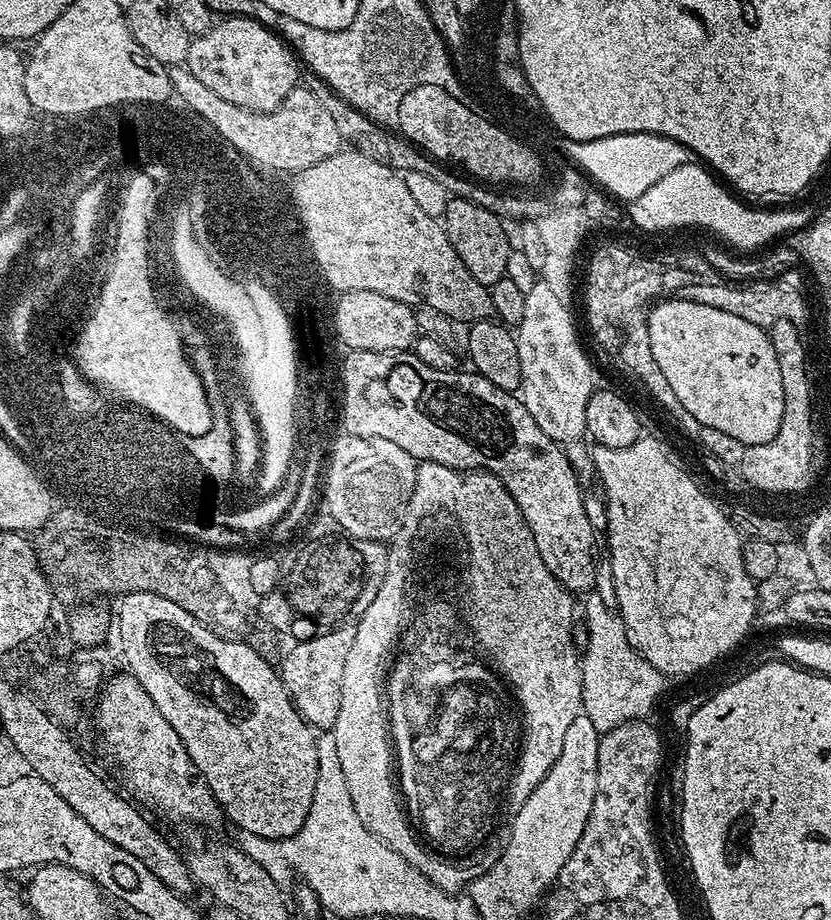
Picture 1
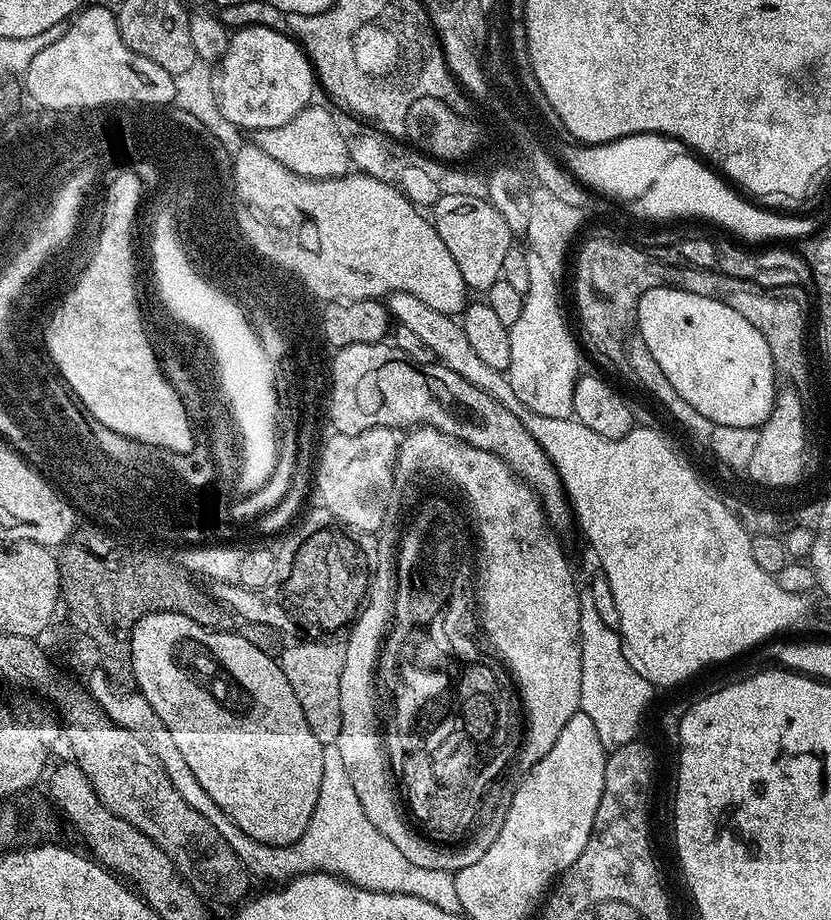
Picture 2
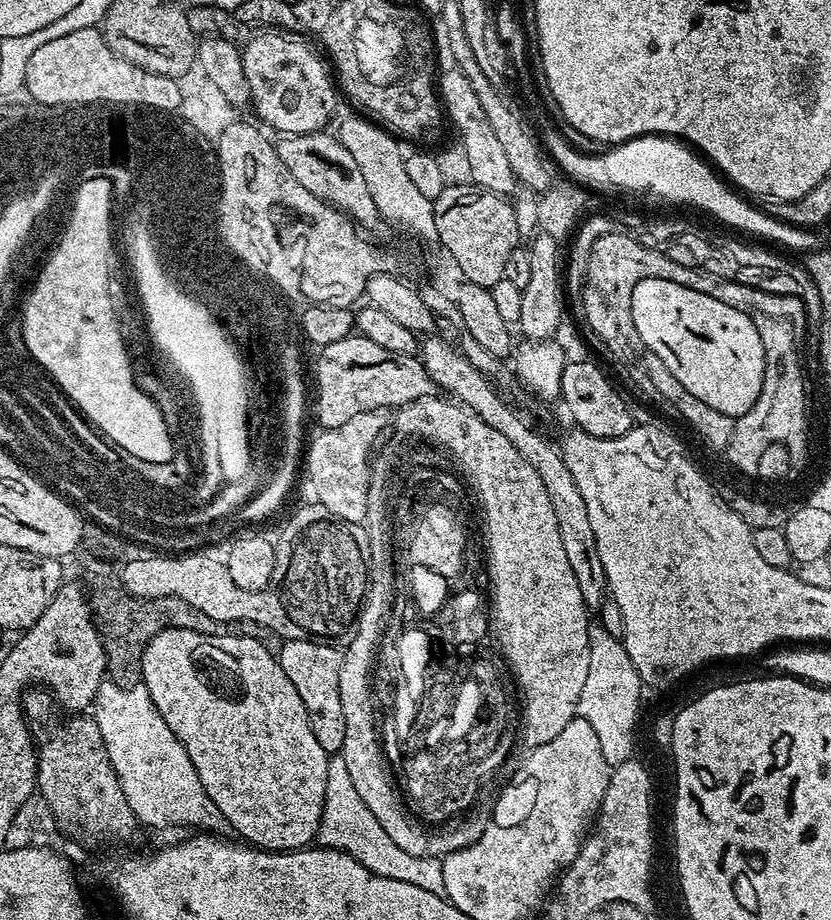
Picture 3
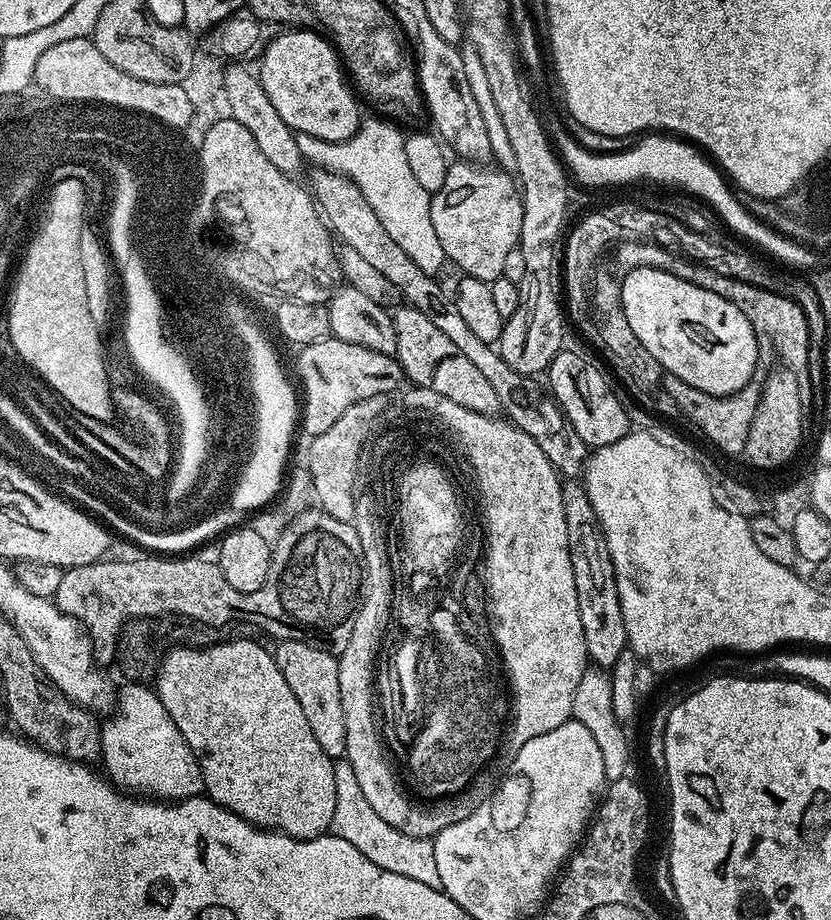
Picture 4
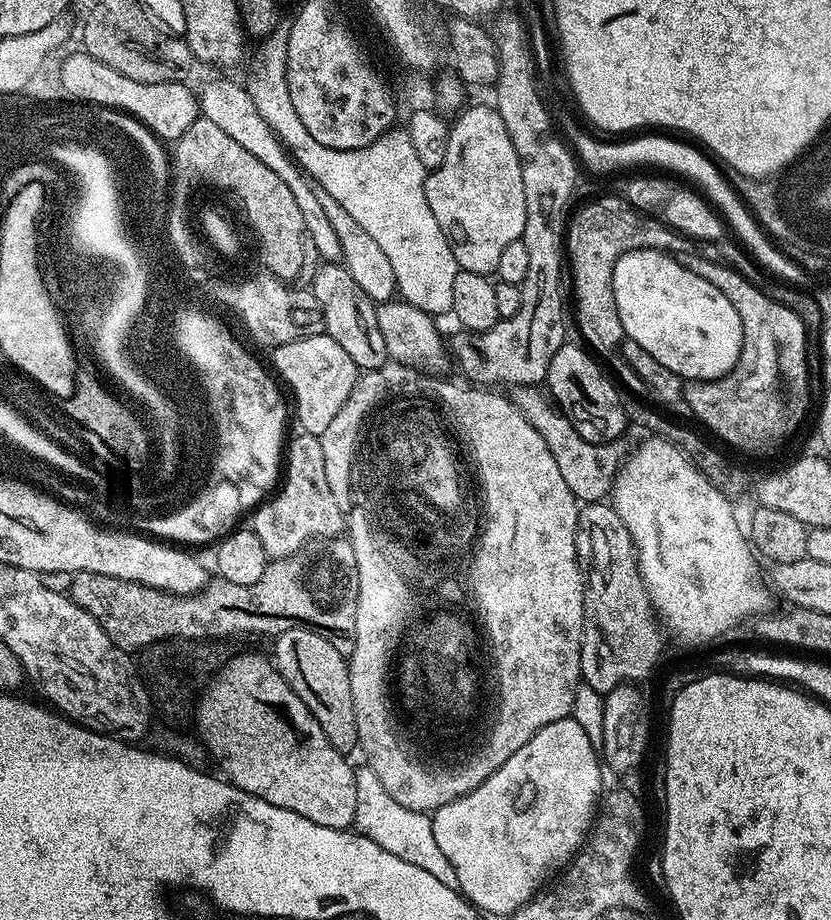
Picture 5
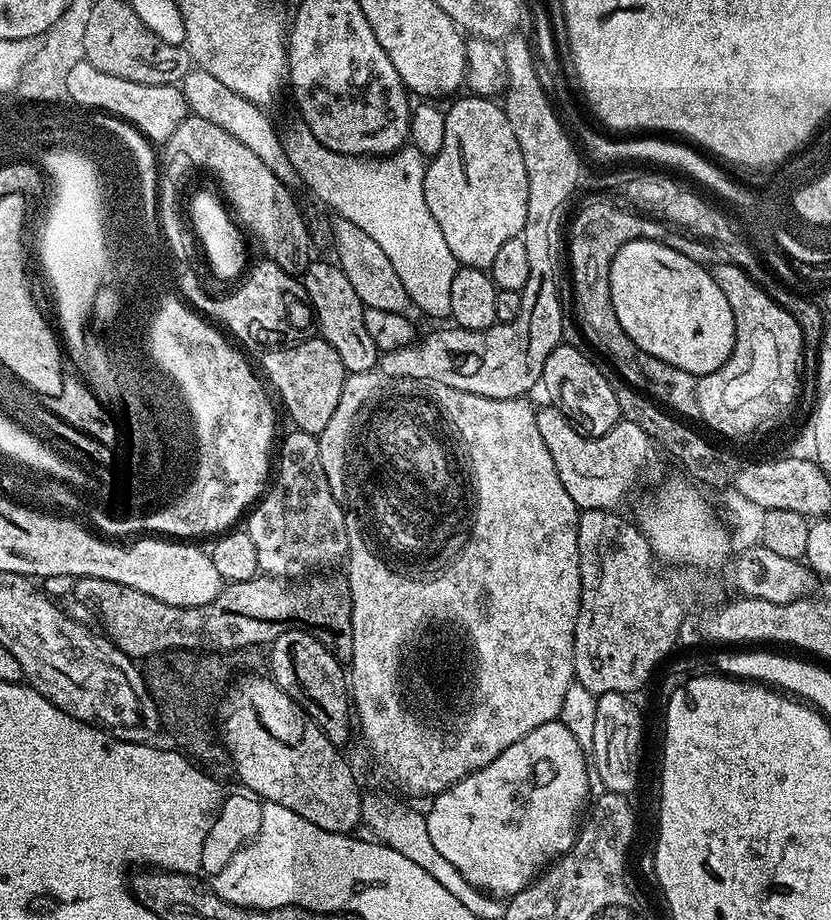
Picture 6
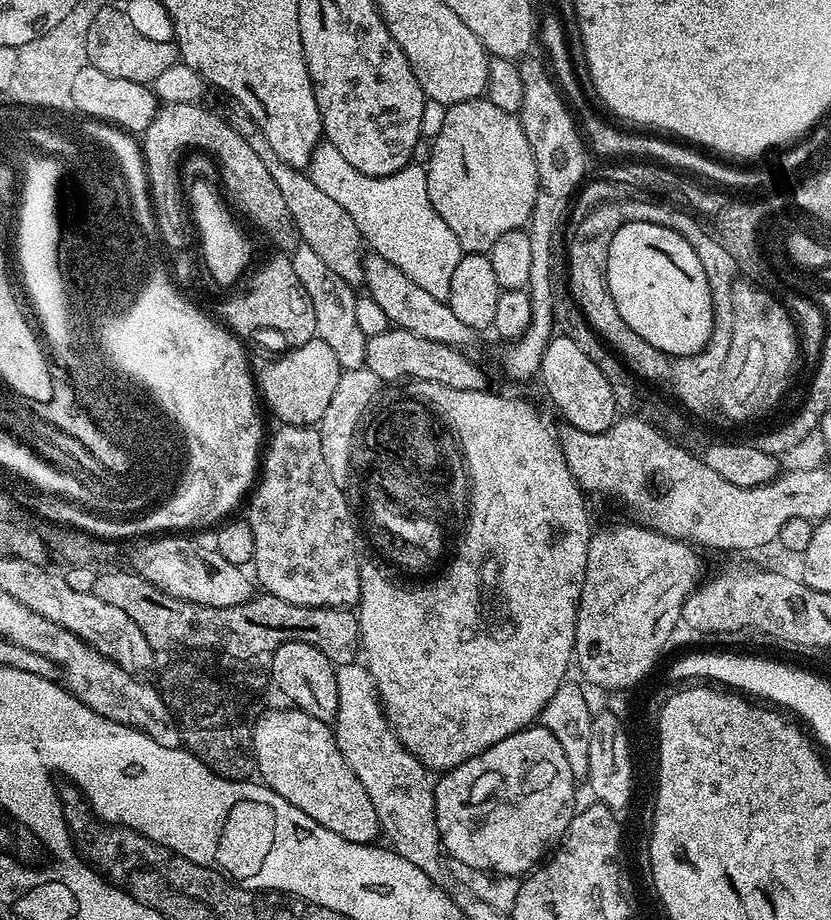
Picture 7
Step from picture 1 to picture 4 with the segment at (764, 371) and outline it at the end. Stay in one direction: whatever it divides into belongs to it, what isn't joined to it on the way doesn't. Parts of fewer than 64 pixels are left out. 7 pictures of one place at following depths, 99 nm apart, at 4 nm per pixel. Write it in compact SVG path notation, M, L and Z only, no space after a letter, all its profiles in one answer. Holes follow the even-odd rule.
M639 268L627 270L620 281L622 290L622 310L626 312L626 322L630 322L630 330L638 337L638 342L660 363L665 373L677 375L683 382L714 396L732 396L747 384L753 383L756 372L756 360L761 359L759 344L749 319L738 306L718 298L702 286L694 286L694 282L686 282L674 274L664 270Z

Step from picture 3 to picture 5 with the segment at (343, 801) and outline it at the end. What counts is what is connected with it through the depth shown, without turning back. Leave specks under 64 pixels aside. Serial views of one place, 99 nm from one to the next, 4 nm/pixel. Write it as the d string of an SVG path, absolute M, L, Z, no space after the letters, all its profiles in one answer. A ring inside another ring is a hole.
M383 794L368 796L365 800L355 801L354 824L360 835L373 841L388 855L401 859L410 866L429 872L443 882L443 884L455 883L454 872L446 856L442 854L438 842L434 842L434 830L432 829L432 817L427 811L410 812L404 806L398 806L396 802L388 799Z

